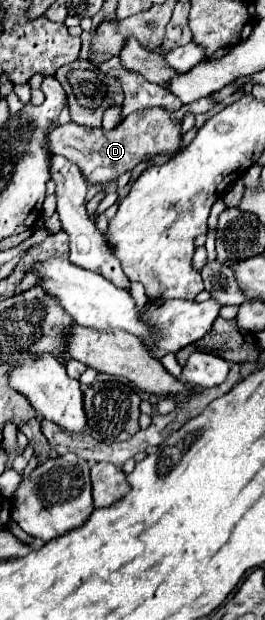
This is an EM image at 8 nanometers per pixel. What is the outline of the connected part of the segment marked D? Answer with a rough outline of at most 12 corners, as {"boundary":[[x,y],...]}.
{"boundary":[[157,106],[111,130],[75,122],[51,150],[105,186],[145,156],[175,156],[181,122]]}

